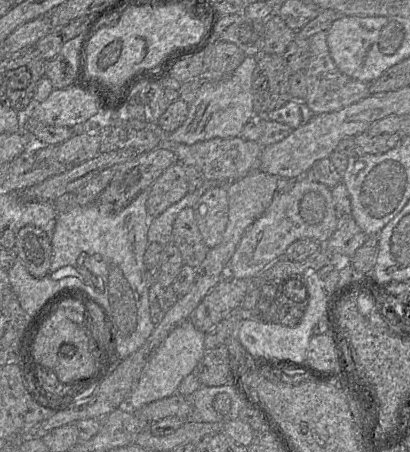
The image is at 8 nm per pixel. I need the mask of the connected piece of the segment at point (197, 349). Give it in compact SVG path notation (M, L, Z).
M186 319L178 324L150 357L147 365L141 373L138 382L130 392L124 407L129 408L131 411L137 411L146 404L177 393L181 381L195 370L203 358L206 352L204 347L204 339L205 333L198 330L189 319Z

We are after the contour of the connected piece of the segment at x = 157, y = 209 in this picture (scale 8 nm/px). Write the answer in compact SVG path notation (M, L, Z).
M176 162L168 167L152 184L146 202L147 213L155 218L188 193L184 166Z

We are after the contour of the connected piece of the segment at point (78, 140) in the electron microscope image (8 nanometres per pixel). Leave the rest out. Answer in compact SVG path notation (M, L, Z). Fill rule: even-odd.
M76 133L56 146L56 159L66 166L76 166L100 154L98 134Z

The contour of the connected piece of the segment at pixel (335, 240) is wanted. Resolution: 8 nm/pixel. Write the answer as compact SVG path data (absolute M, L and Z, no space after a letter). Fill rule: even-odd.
M352 215L339 216L339 226L323 245L331 252L333 261L330 264L341 270L350 264L350 257L367 240L368 236L359 227Z

